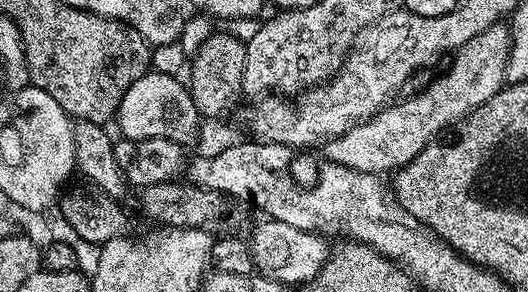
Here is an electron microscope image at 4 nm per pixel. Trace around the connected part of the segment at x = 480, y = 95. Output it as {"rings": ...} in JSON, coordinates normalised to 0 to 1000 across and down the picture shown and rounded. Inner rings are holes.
{"rings":[[[943,79],[922,92],[900,134],[892,134],[875,168],[864,171],[856,185],[858,212],[850,223],[850,240],[837,264],[828,264],[799,318],[790,318],[784,332],[775,332],[769,346],[754,342],[739,353],[729,370],[718,377],[708,401],[697,414],[678,414],[674,428],[653,455],[644,455],[614,486],[612,510],[625,555],[633,565],[661,572],[682,592],[712,592],[729,599],[729,589],[761,579],[771,555],[786,545],[794,517],[801,517],[807,497],[814,493],[835,455],[835,442],[864,432],[867,418],[884,397],[900,366],[922,353],[958,288],[956,233],[964,212],[964,161],[968,151],[968,99],[962,82]]]}

